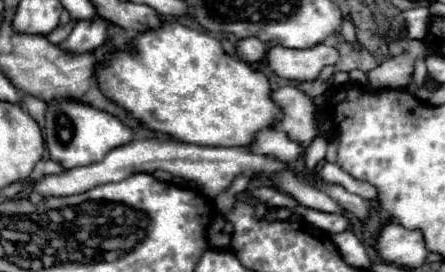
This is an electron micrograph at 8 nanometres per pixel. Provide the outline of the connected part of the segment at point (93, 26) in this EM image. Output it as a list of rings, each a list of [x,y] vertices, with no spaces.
[[[100,16],[94,20],[78,20],[78,24],[74,26],[72,34],[62,44],[62,48],[72,54],[92,52],[106,42],[108,26],[110,26],[110,20],[100,18]]]

